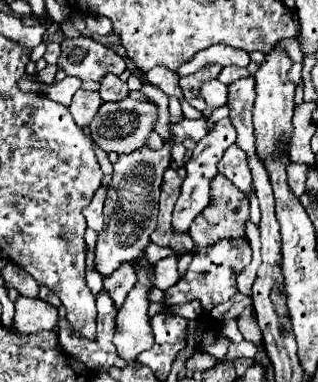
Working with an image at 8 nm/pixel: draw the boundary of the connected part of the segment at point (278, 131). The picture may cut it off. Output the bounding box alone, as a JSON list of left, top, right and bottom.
[253,49,295,165]

